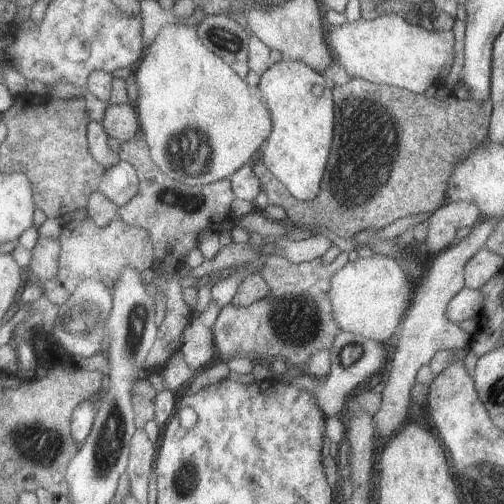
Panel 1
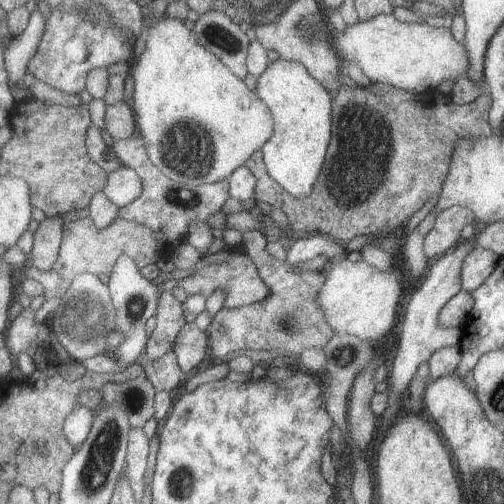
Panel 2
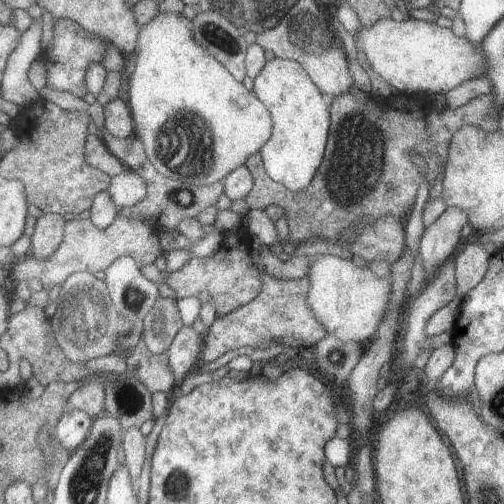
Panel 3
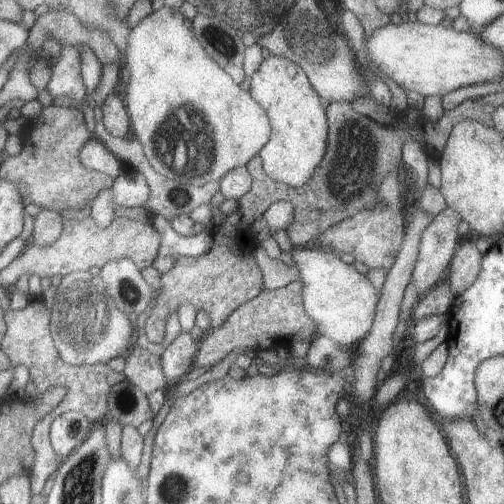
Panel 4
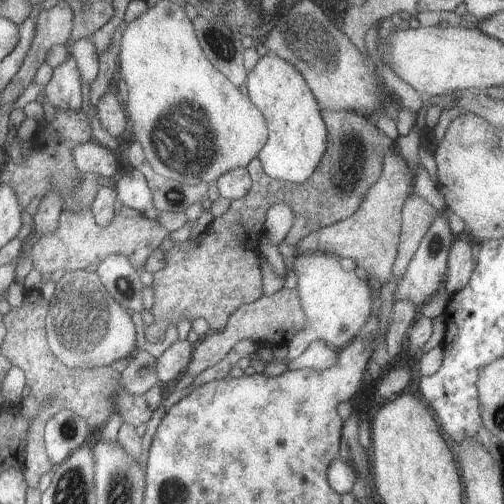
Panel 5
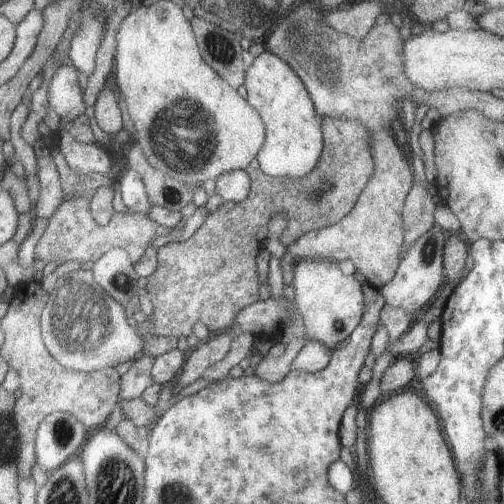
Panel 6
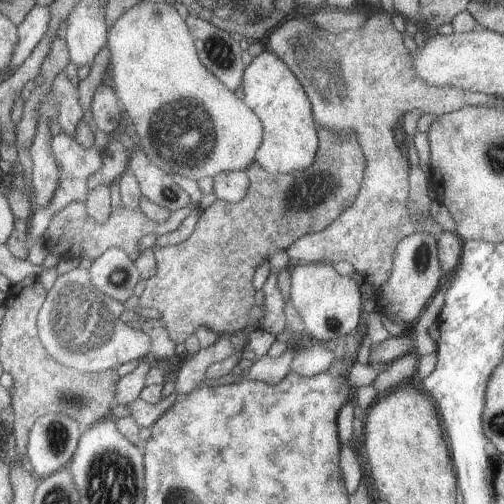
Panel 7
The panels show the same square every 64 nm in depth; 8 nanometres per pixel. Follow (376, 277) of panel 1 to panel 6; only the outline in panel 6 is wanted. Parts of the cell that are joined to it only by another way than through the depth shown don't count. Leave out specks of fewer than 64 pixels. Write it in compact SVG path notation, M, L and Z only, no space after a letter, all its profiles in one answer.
M315 258L315 260L295 260L295 274L291 282L295 290L295 308L303 318L303 338L291 340L285 348L285 352L279 358L271 358L269 354L253 368L253 376L265 380L265 382L279 382L285 378L285 374L291 370L291 362L297 356L297 352L307 342L321 342L329 350L339 348L343 340L349 338L349 334L359 326L363 316L363 292L361 284L353 276L341 274L337 262Z

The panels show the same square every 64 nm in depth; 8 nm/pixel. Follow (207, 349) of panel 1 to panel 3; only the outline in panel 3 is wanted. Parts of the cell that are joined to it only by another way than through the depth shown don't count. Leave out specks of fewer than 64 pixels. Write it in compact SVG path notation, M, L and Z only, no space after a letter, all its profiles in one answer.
M183 326L173 342L167 348L167 360L169 360L169 370L175 376L175 380L179 382L187 372L195 372L199 358L201 358L201 350L203 350L203 336L195 334L191 330L191 326Z

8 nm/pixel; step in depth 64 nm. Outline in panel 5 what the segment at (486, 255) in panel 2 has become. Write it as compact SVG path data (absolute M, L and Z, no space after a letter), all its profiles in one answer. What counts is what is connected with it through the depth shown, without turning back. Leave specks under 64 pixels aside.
M455 238L451 242L449 258L447 258L447 280L443 284L443 290L453 296L459 292L467 282L471 272L475 270L475 258L471 256L471 244L465 238Z

